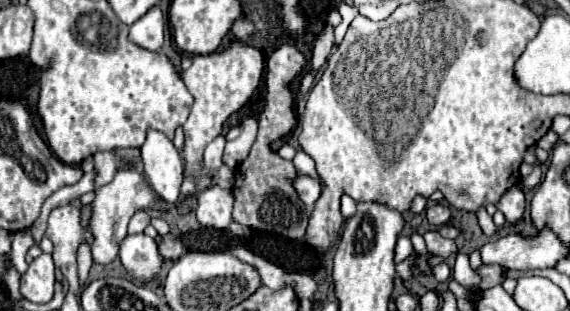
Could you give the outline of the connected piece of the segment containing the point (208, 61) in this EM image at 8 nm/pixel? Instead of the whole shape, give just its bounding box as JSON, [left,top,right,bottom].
[182,43,262,173]

